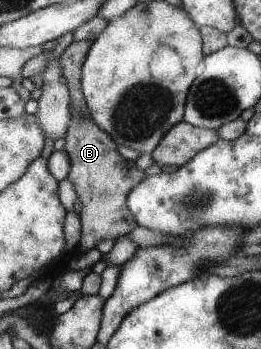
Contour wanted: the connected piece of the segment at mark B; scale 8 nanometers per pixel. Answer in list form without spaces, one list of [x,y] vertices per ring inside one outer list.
[[[70,110],[68,129],[63,137],[62,150],[69,159],[66,179],[82,206],[79,213],[80,239],[74,250],[75,254],[80,255],[104,238],[116,239],[135,228],[137,224],[126,207],[126,196],[146,174],[133,161],[124,159],[117,152],[116,142],[89,117],[81,117]]]

